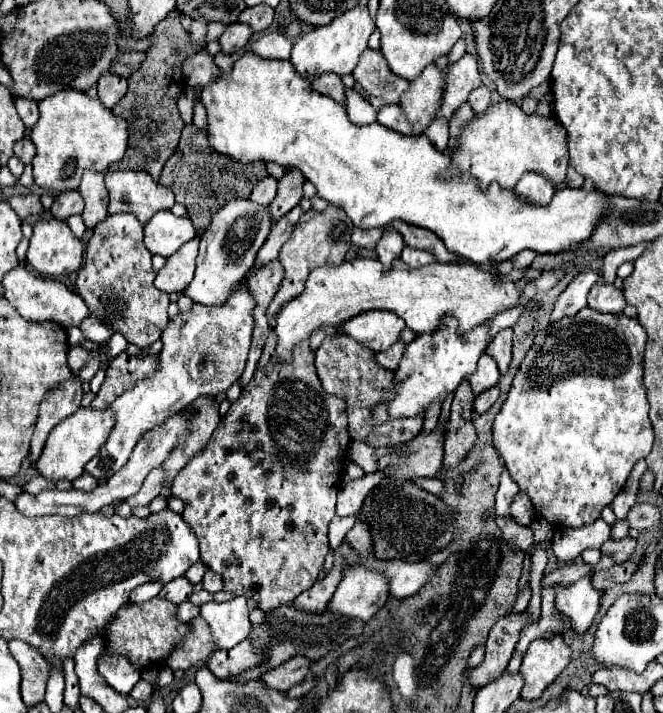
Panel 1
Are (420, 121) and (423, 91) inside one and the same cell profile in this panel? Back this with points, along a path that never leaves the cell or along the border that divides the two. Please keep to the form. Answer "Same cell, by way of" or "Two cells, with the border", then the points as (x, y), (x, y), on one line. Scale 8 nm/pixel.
Same cell, by way of (418, 107)

